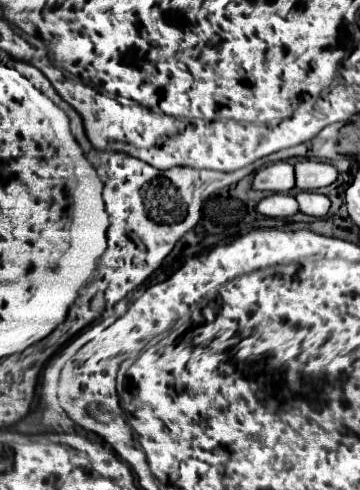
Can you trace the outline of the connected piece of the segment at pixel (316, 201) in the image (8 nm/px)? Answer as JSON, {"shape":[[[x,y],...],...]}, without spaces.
{"shape":[[[298,192],[296,200],[298,200],[300,212],[308,216],[316,216],[316,218],[324,216],[330,208],[330,200],[318,192]]]}

